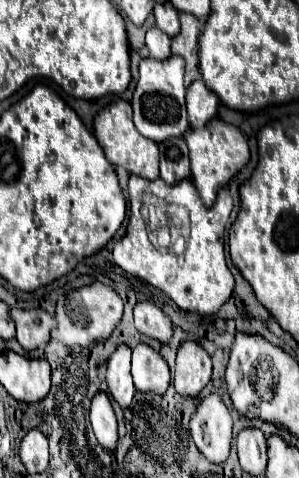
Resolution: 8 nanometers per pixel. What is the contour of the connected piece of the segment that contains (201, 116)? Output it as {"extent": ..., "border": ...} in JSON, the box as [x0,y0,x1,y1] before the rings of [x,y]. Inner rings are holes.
{"extent":[186,79,220,127],"border":[[[202,79],[194,81],[186,93],[188,119],[190,119],[192,127],[206,125],[206,121],[210,121],[216,115],[218,103],[220,103],[218,95],[214,91],[210,91]]]}

